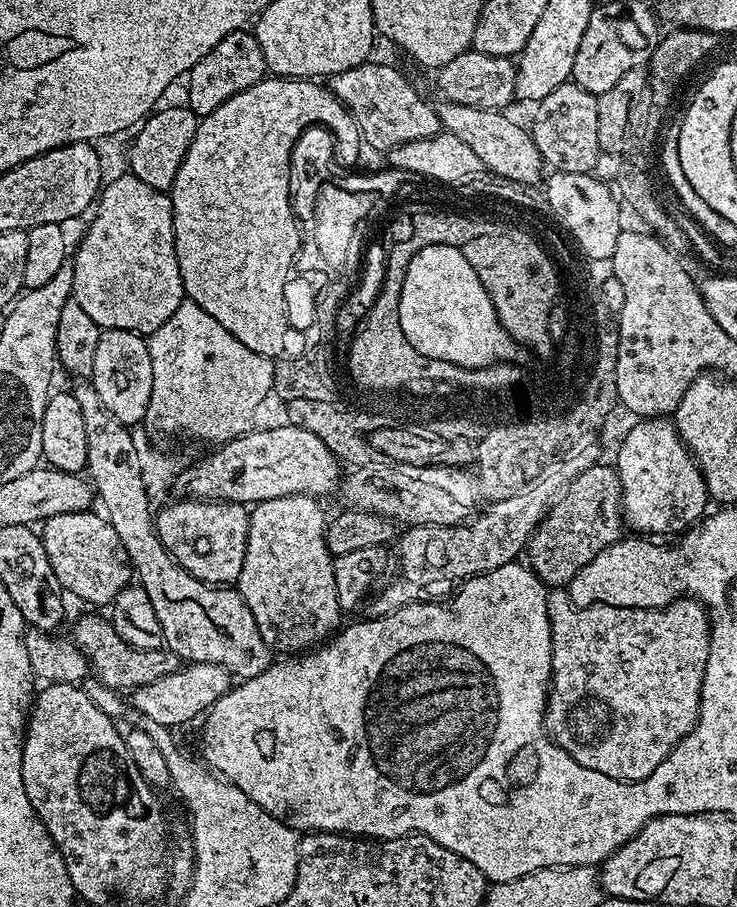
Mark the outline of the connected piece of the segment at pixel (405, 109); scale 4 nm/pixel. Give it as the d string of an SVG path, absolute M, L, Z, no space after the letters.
M359 64L345 72L327 77L326 86L345 104L358 122L365 145L391 150L415 140L438 136L442 131L436 109L416 93L416 88L392 64Z

